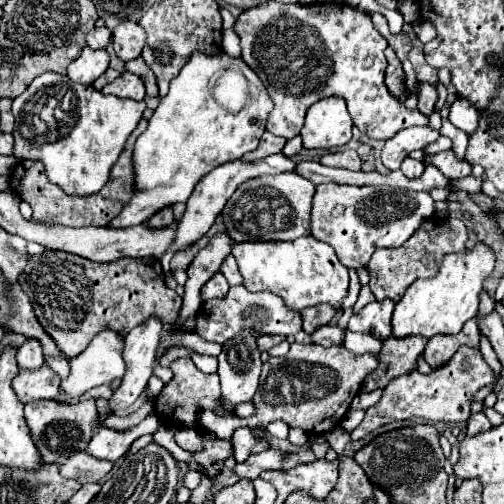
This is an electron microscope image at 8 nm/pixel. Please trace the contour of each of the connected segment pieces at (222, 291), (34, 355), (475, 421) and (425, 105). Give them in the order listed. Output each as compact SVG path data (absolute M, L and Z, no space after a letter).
M217 272L201 290L203 290L201 300L207 302L207 300L213 300L213 298L225 298L227 290L229 290L229 284L227 284L225 276L221 272Z
M27 338L25 344L17 350L17 366L19 370L37 370L43 366L43 350L37 340Z
M481 412L481 414L471 414L471 420L469 420L469 426L467 426L467 436L475 436L479 432L487 432L491 428L491 422L487 420L487 416Z
M421 84L419 90L419 112L423 114L431 114L435 110L435 102L437 102L437 88L433 84Z

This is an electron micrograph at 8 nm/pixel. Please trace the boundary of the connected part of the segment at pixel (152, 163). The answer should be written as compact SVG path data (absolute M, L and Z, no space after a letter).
M195 52L179 76L171 80L169 94L161 98L161 104L149 118L147 130L135 142L131 156L135 192L109 226L137 226L161 208L187 202L195 184L205 174L257 148L271 108L273 102L259 76L241 58L229 58L225 52L213 58Z

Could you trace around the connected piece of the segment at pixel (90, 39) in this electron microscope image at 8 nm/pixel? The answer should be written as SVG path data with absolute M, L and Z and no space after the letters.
M95 26L87 36L87 46L95 50L105 48L109 44L109 38L111 38L111 32L105 26Z

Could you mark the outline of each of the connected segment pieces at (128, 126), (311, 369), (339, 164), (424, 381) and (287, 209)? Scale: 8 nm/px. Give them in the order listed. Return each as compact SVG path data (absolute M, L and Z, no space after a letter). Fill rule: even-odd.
M53 72L37 76L29 88L13 100L13 156L17 160L41 160L47 178L57 184L69 196L89 196L99 192L109 180L109 170L119 158L129 134L137 128L145 110L145 102L121 100L117 96L105 96L93 86L81 86Z
M293 342L291 350L281 358L269 358L263 362L261 388L253 396L255 414L249 418L239 418L235 414L209 414L201 412L198 416L199 426L211 430L217 438L231 438L235 428L265 428L267 424L281 420L289 428L301 428L307 434L325 434L337 428L349 410L351 400L361 390L365 376L377 368L377 358L373 354L357 356L345 346L323 348L319 344L299 344Z
M341 150L341 152L333 152L333 154L325 154L319 160L325 166L331 168L347 168L347 170L361 170L361 158L355 150Z
M461 348L455 356L453 362L445 364L443 368L435 368L431 374L423 376L417 370L405 376L395 378L385 390L381 400L371 406L365 412L363 422L351 432L351 440L361 440L363 436L367 436L369 432L377 430L379 426L391 424L395 420L413 420L413 418L423 418L427 422L445 422L449 426L453 424L461 424L469 420L471 414L471 398L473 394L487 386L489 382L493 382L493 374L491 368L485 364L481 352L471 350L471 348ZM470 360L470 369L465 368L465 361Z
M285 172L277 176L259 176L251 178L235 190L223 210L223 220L227 234L235 242L277 242L277 240L295 240L311 234L309 212L315 186L295 172Z

